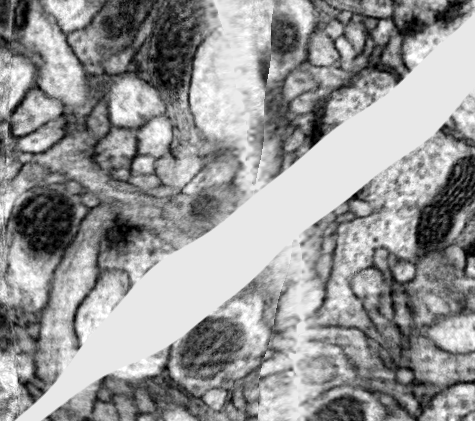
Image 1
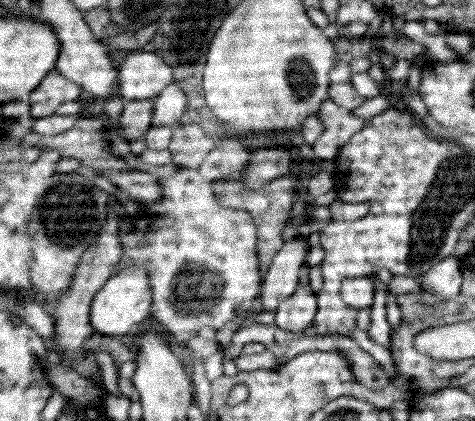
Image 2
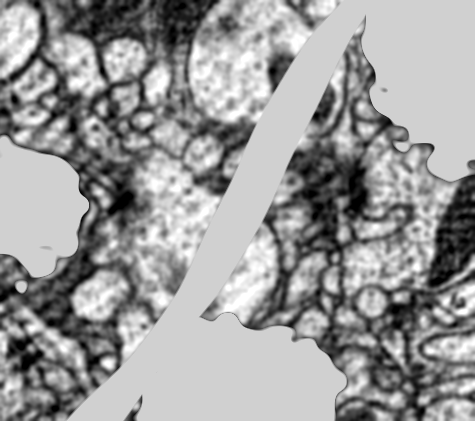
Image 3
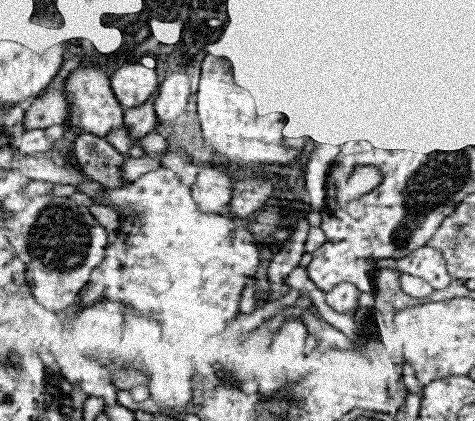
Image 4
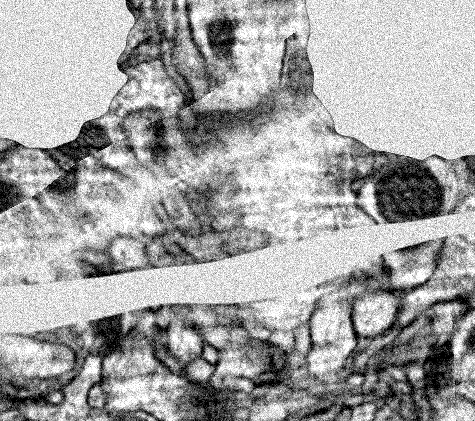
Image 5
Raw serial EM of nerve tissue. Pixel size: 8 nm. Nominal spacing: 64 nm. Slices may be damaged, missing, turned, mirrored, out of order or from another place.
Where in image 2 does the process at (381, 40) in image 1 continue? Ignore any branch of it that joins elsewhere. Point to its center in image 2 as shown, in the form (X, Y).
(399, 71)

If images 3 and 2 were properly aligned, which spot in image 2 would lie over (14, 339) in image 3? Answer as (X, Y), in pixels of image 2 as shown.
(34, 354)

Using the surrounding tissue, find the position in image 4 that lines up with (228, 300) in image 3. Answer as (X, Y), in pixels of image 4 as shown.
(208, 306)

